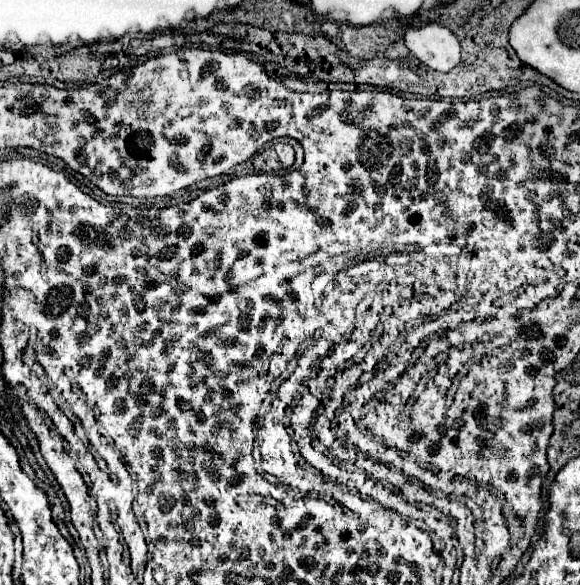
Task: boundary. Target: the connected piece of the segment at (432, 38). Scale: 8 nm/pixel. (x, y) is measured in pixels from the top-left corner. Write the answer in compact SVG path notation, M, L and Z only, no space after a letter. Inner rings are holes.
M426 24L422 28L408 28L404 42L408 50L432 70L448 72L460 62L458 38L440 24Z

